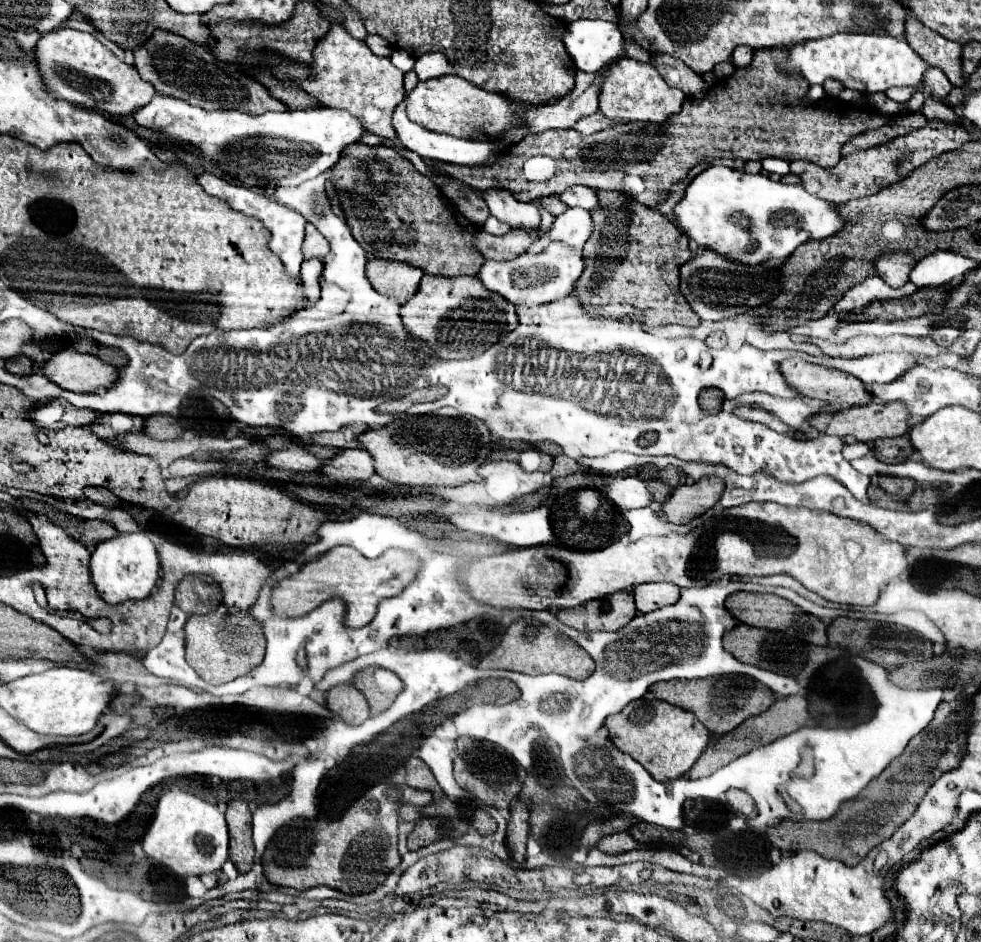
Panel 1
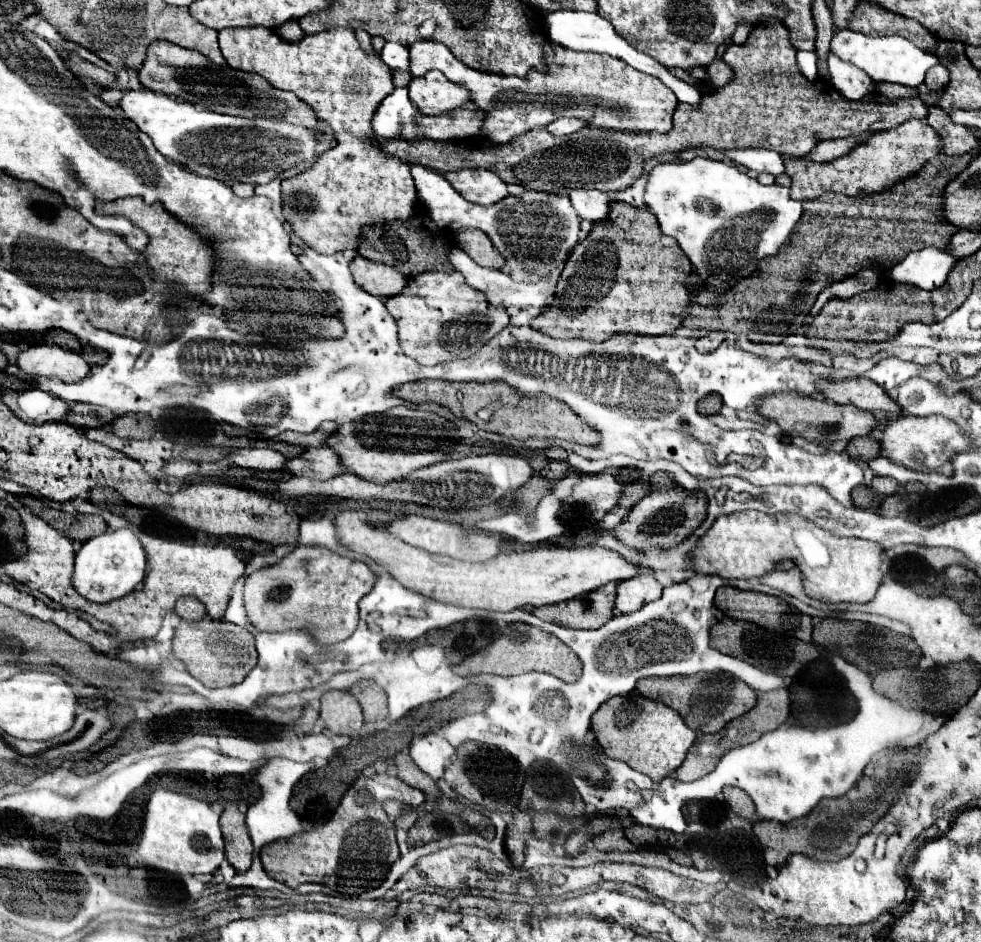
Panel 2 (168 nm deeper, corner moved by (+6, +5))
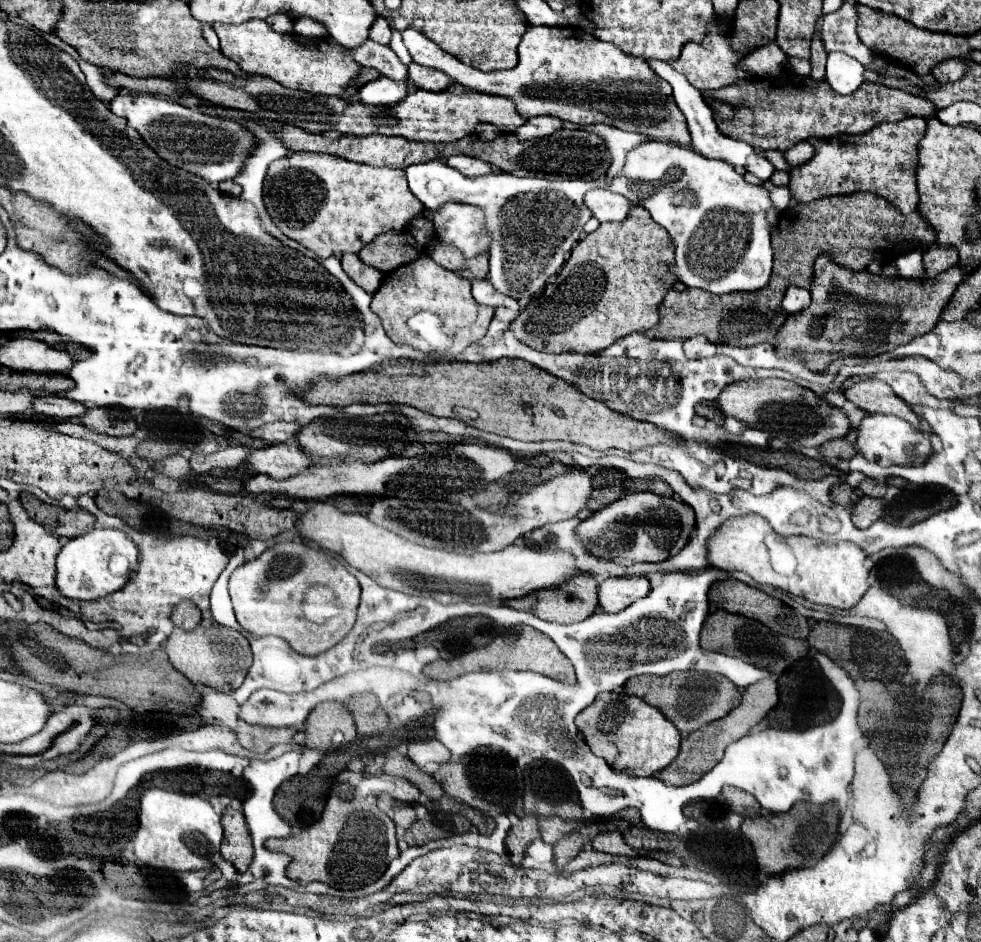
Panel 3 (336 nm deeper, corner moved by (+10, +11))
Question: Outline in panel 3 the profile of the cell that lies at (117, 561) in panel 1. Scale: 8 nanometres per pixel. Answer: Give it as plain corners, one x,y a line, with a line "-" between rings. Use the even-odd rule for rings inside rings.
94,528
92,532
72,538
56,558
56,586
66,598
98,600
120,590
138,566
138,546
126,532
114,528

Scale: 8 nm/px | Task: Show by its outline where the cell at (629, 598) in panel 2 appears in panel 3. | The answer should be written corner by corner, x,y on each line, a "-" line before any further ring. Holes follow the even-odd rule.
644,576
606,578
598,588
598,602
604,612
620,612
632,602
650,592
650,582

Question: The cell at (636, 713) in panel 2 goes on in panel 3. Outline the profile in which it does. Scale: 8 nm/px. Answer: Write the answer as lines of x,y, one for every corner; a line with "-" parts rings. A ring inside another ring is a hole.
598,694
596,700
576,716
576,724
596,756
604,758
616,770
626,770
636,776
658,774
678,756
680,750
678,728
658,708
630,694

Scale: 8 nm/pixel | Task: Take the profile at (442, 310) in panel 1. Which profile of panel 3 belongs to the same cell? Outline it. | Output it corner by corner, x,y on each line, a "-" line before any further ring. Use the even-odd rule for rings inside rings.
420,256
404,268
384,276
382,286
372,298
372,312
382,320
388,338
408,344
424,354
458,354
480,340
490,326
494,310
474,300
470,282
456,272
440,268
430,256

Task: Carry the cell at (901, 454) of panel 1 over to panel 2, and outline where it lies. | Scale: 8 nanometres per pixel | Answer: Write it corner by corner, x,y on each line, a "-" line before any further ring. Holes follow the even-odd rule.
870,436
852,438
852,440
848,442
848,446
846,446
846,454
848,454
852,460
854,460
854,456
856,456
856,458
860,458
860,460
864,460
864,462
870,462
872,458
880,456
880,444
878,444
874,438
870,438

